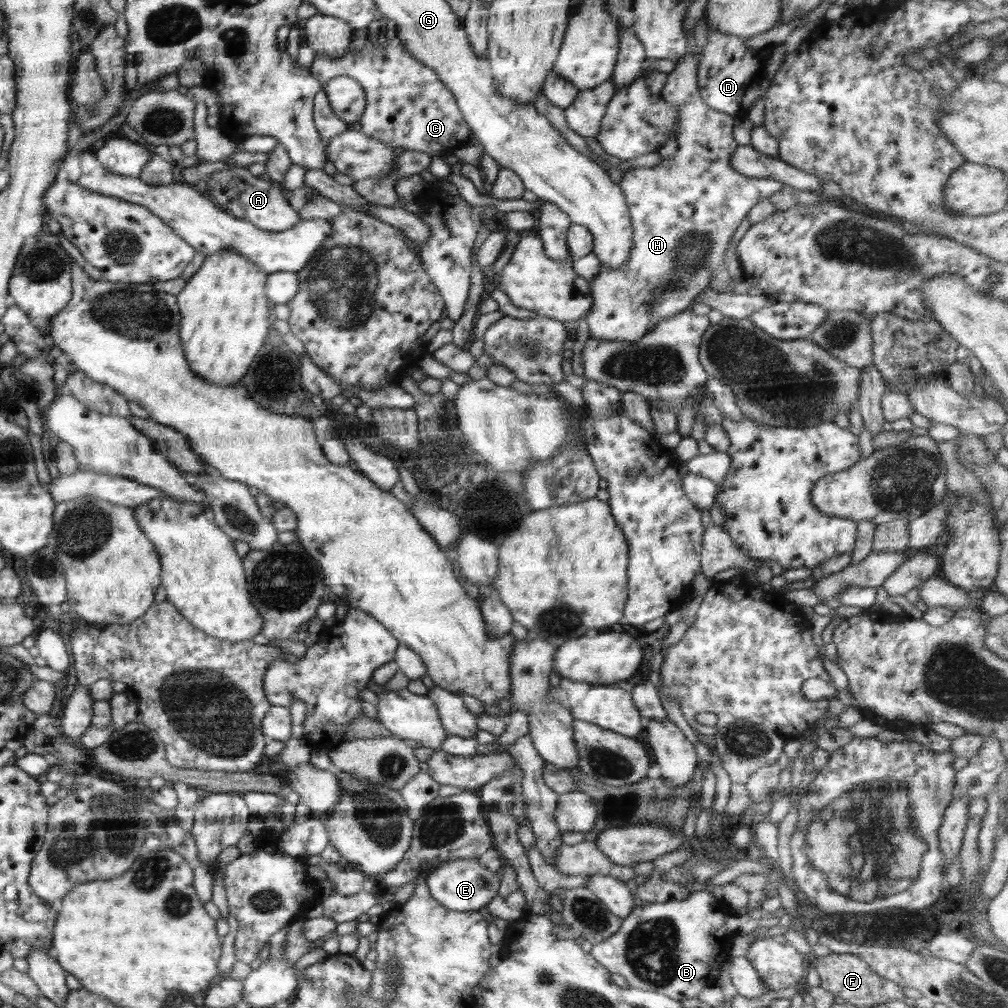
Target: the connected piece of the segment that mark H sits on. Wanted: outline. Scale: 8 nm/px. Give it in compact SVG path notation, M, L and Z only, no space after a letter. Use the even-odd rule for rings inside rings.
M693 34L685 35L685 38L688 38L686 53L676 60L676 67L667 74L666 84L660 91L664 100L678 110L675 129L678 149L673 156L662 157L655 166L626 171L617 184L628 205L634 233L626 263L622 263L620 267L600 264L598 275L590 281L593 303L586 315L586 322L591 337L597 341L637 342L656 322L690 310L690 304L710 288L712 276L716 273L723 274L726 248L748 211L784 186L774 178L748 177L730 166L730 156L738 146L733 137L734 118L710 108L702 100L698 88L698 65L694 59L696 42Z

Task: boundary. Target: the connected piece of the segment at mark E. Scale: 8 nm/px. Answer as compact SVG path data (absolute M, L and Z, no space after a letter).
M457 859L441 864L430 872L427 875L425 886L434 900L438 900L442 906L450 910L480 911L498 893L502 878L502 868L497 872L490 872L476 859Z

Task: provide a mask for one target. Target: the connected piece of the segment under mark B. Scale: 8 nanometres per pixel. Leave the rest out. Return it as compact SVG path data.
M704 890L692 892L684 899L643 903L641 906L636 905L630 914L623 918L620 929L614 935L592 945L589 954L606 970L624 976L629 986L634 988L656 991L677 1001L698 996L703 988L715 984L719 976L720 966L714 964L714 952L720 947L718 939L730 934L724 926L724 919L730 914L732 909L728 904Z

